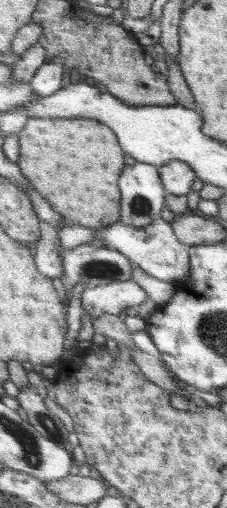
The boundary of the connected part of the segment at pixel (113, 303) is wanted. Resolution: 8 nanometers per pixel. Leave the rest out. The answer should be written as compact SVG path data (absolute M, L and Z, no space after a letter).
M130 279L93 288L86 287L82 292L80 305L83 311L96 319L103 313L123 316L128 307L137 308L148 298L145 288Z

